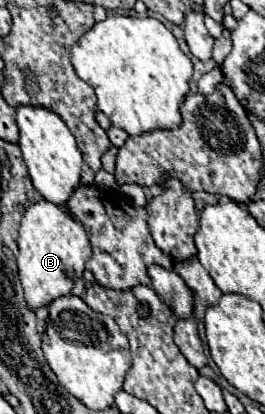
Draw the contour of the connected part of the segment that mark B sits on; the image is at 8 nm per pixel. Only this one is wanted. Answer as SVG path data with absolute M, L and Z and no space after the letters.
M47 200L35 202L25 210L17 246L19 280L25 292L27 308L33 312L41 306L51 304L55 298L69 294L77 278L83 274L85 262L91 256L91 244L85 228L81 228L81 224L77 224L67 212L63 212L61 206L51 204Z

